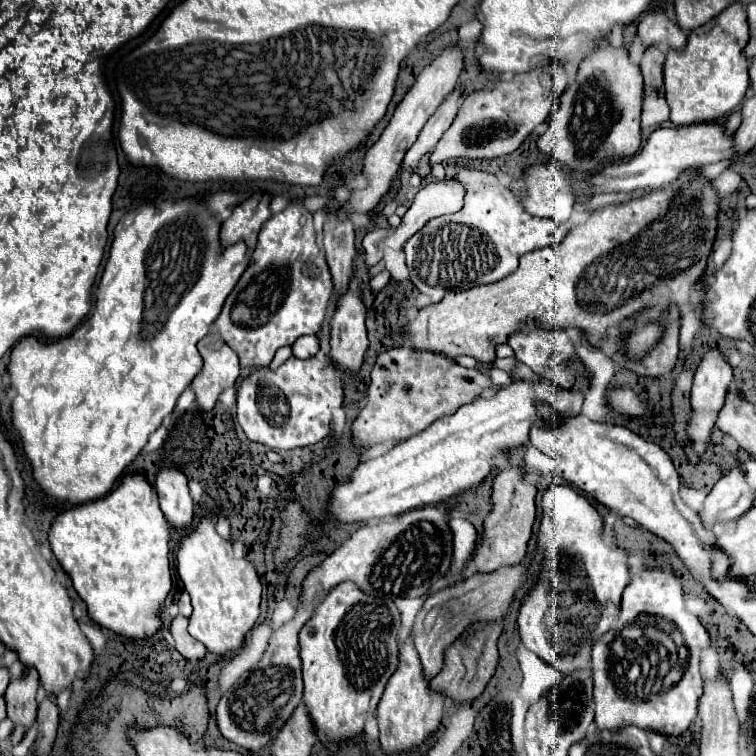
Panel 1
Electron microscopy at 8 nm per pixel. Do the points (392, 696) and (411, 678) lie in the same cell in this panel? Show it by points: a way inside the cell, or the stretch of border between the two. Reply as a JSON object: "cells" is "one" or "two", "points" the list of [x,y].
{"cells":"one","points":[[396,682]]}

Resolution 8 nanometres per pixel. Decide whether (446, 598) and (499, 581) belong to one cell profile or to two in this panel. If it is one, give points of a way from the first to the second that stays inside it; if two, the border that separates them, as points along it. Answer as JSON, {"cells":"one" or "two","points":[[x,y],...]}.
{"cells":"one","points":[[467,587]]}

